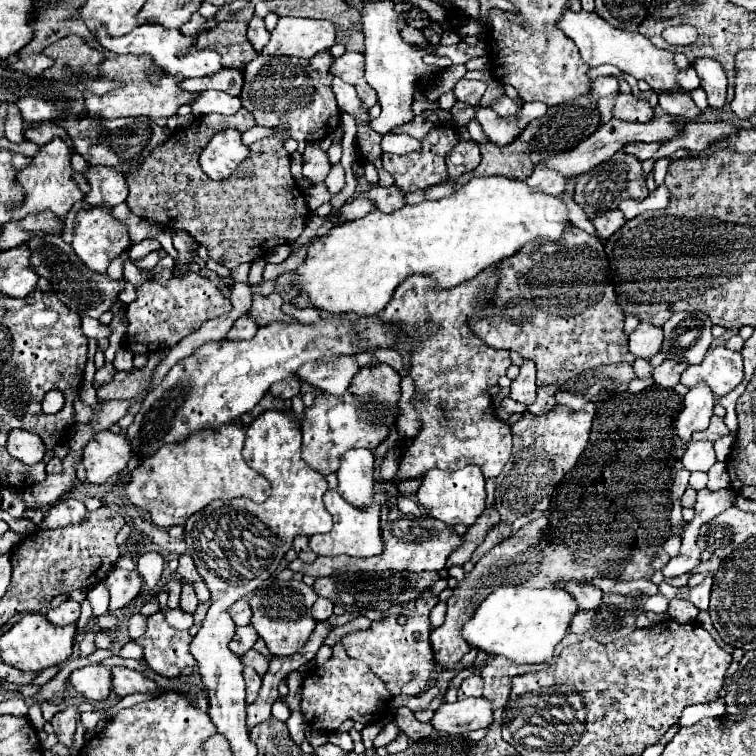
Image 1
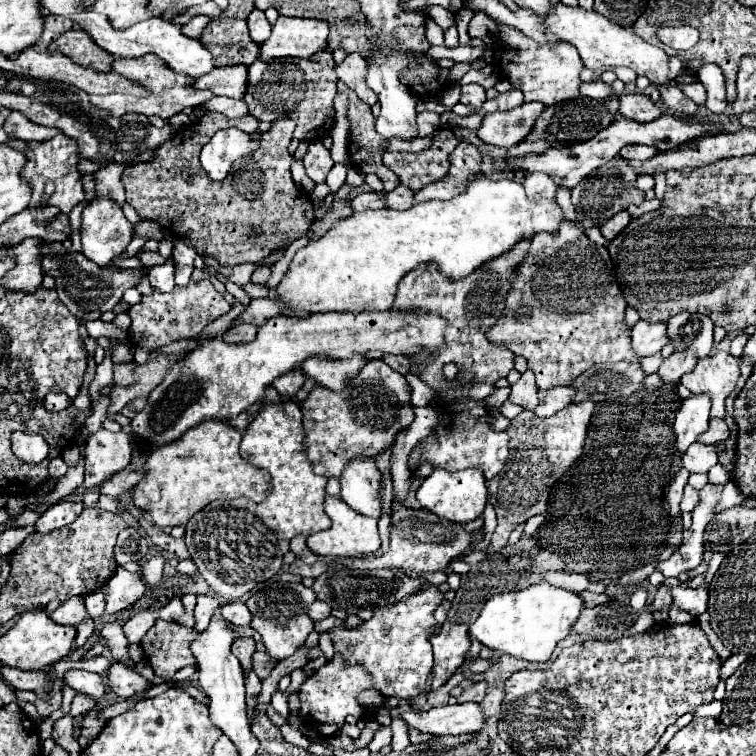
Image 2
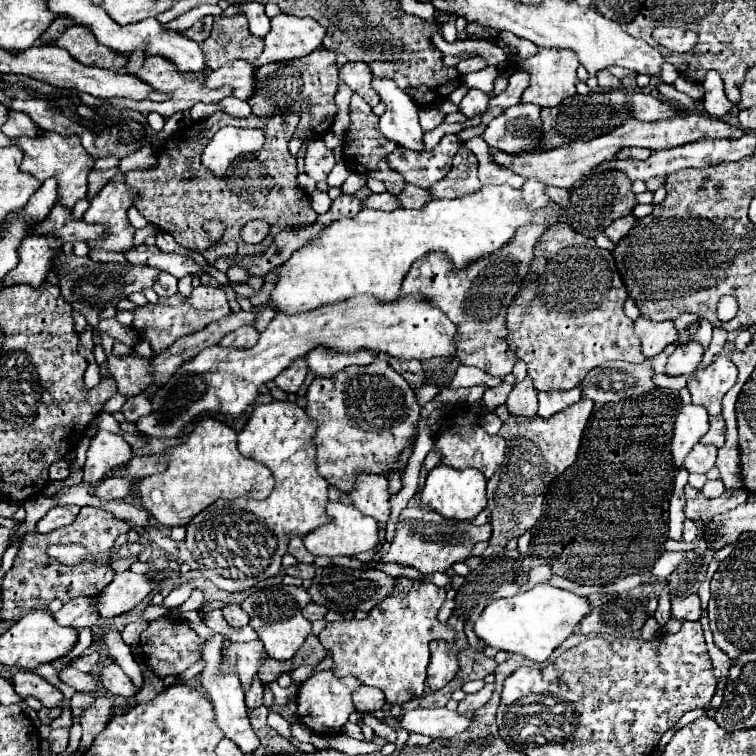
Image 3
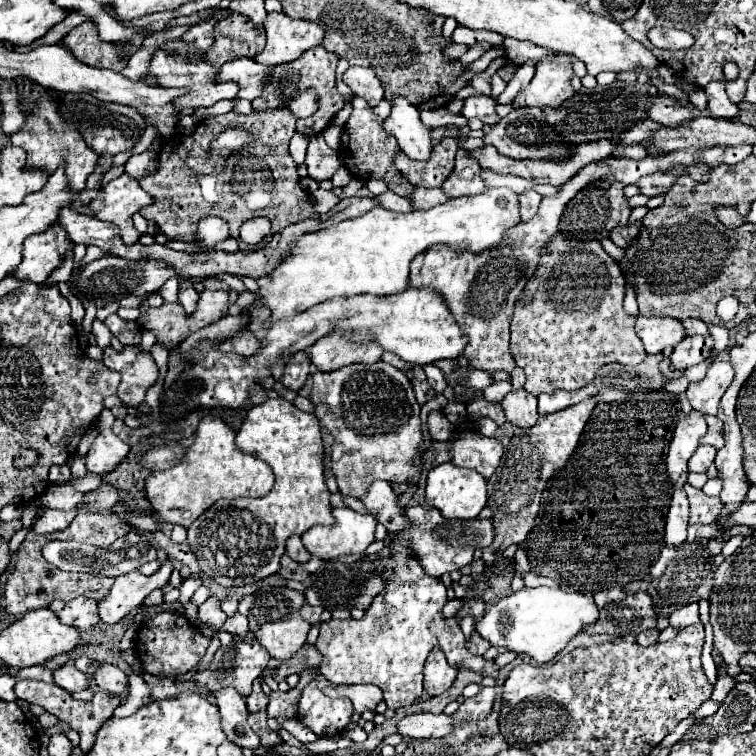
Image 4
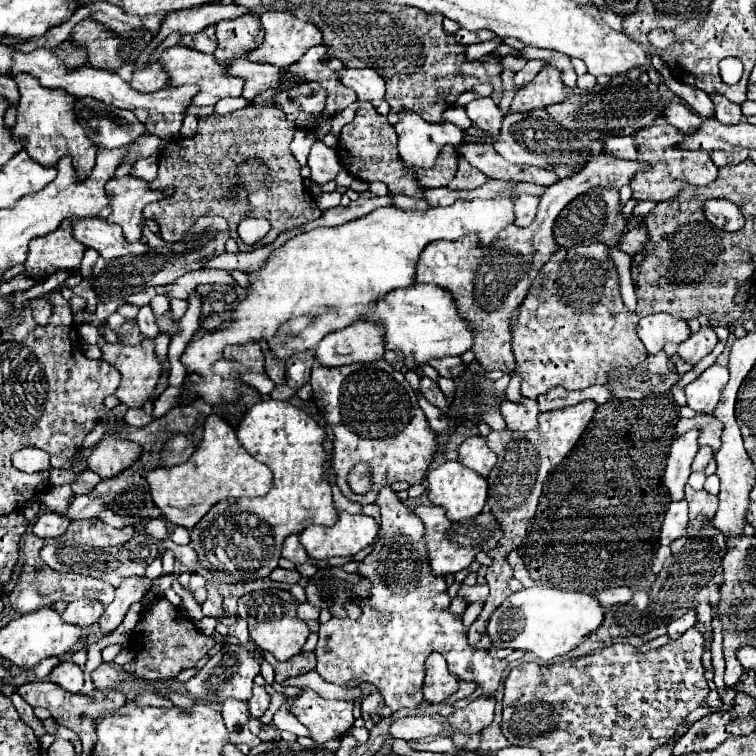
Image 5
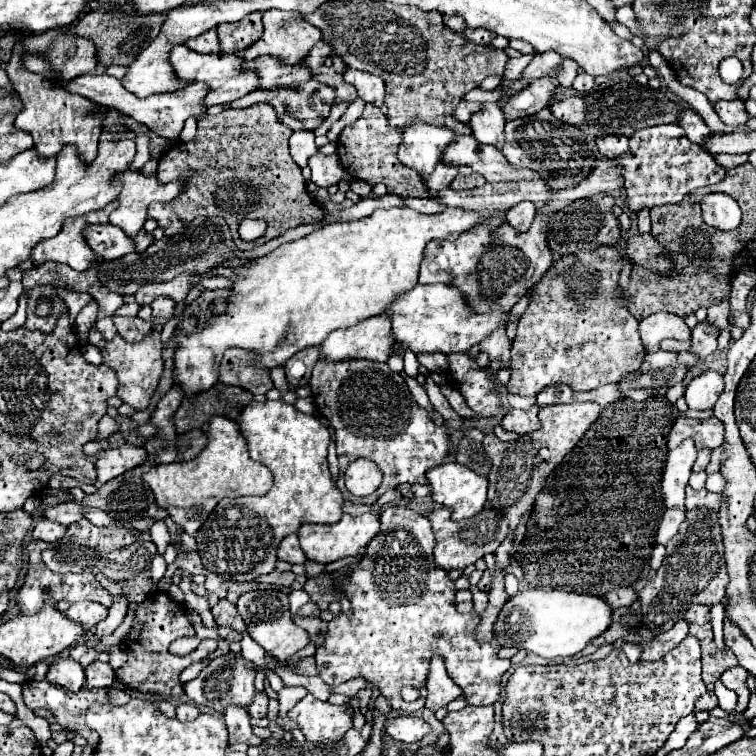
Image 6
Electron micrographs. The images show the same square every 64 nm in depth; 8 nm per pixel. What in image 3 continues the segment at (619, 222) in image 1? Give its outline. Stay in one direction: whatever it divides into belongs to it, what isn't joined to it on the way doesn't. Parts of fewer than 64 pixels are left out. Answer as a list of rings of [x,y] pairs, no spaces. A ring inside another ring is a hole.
[[[632,214],[630,216],[626,216],[626,220],[616,220],[614,224],[610,224],[610,228],[606,228],[606,236],[614,242],[614,244],[618,244],[632,228],[634,228],[634,222],[638,222]]]

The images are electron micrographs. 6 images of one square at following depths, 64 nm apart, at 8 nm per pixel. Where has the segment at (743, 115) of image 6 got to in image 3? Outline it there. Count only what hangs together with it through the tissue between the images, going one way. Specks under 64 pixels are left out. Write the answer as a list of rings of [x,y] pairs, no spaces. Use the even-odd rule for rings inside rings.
[[[708,72],[702,86],[704,86],[704,110],[710,116],[722,118],[734,108],[734,104],[724,94],[724,82],[718,76],[718,72]]]

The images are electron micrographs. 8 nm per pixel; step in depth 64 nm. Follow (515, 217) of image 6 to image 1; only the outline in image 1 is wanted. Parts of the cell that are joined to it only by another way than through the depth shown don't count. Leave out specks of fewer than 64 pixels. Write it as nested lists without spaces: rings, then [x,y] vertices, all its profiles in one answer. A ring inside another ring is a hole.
[[[534,168],[534,172],[526,178],[526,184],[530,190],[538,190],[548,196],[560,196],[566,186],[566,180],[562,180],[562,176],[550,172],[548,168]]]

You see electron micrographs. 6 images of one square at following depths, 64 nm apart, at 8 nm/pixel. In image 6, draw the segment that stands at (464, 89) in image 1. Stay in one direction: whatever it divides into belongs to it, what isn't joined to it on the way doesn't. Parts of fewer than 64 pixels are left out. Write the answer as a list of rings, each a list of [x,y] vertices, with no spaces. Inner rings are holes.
[[[482,104],[484,108],[476,112],[470,120],[470,128],[476,140],[482,144],[492,144],[498,150],[504,146],[504,116],[498,104]]]

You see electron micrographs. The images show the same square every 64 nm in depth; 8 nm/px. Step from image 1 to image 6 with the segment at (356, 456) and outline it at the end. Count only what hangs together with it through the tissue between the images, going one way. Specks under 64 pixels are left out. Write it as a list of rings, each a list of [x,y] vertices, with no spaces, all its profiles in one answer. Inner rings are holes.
[[[388,506],[380,514],[380,532],[370,540],[366,552],[358,566],[350,566],[344,572],[344,592],[352,604],[352,616],[340,614],[328,624],[328,634],[324,644],[316,650],[316,666],[320,678],[328,686],[338,686],[352,678],[364,678],[370,684],[378,686],[380,692],[388,698],[394,710],[406,710],[410,714],[424,708],[426,700],[426,678],[430,672],[430,660],[440,656],[446,664],[448,676],[462,688],[464,700],[472,706],[494,704],[500,698],[502,676],[510,668],[510,660],[502,660],[498,650],[502,644],[494,638],[492,642],[478,642],[474,630],[480,624],[480,614],[461,614],[454,608],[454,580],[448,578],[448,572],[436,566],[434,562],[434,532],[430,520],[422,514],[416,514],[408,508]],[[404,686],[414,686],[420,690],[420,698],[412,704],[406,704],[400,696]]]

